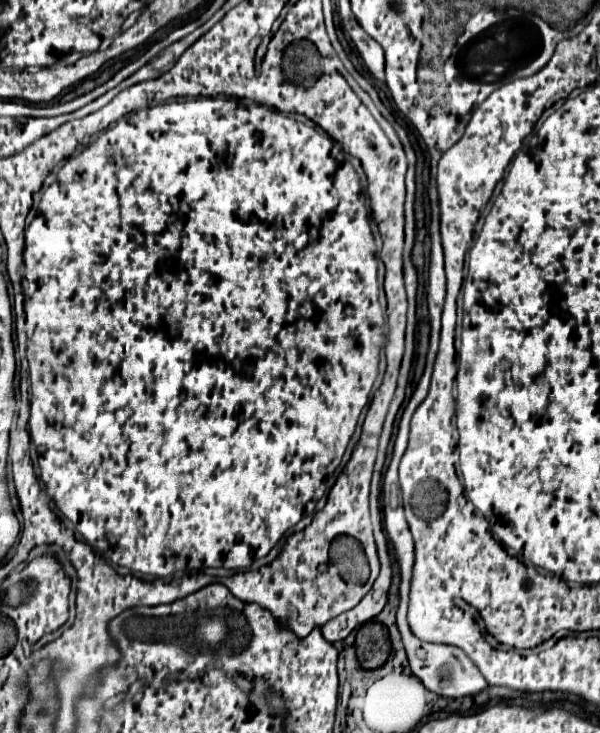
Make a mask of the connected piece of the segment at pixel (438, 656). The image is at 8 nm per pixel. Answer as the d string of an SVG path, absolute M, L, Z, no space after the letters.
M404 611L398 613L396 617L396 625L400 629L400 635L402 635L402 641L404 641L404 649L406 649L406 655L408 655L408 663L410 663L410 669L412 673L424 683L424 687L436 695L442 695L442 697L466 697L466 695L476 695L480 691L484 691L488 687L486 679L478 673L476 665L466 657L466 653L458 647L438 647L438 645L432 645L432 643L424 643L420 639L416 639L410 629L408 629L408 623L406 623L406 615Z

